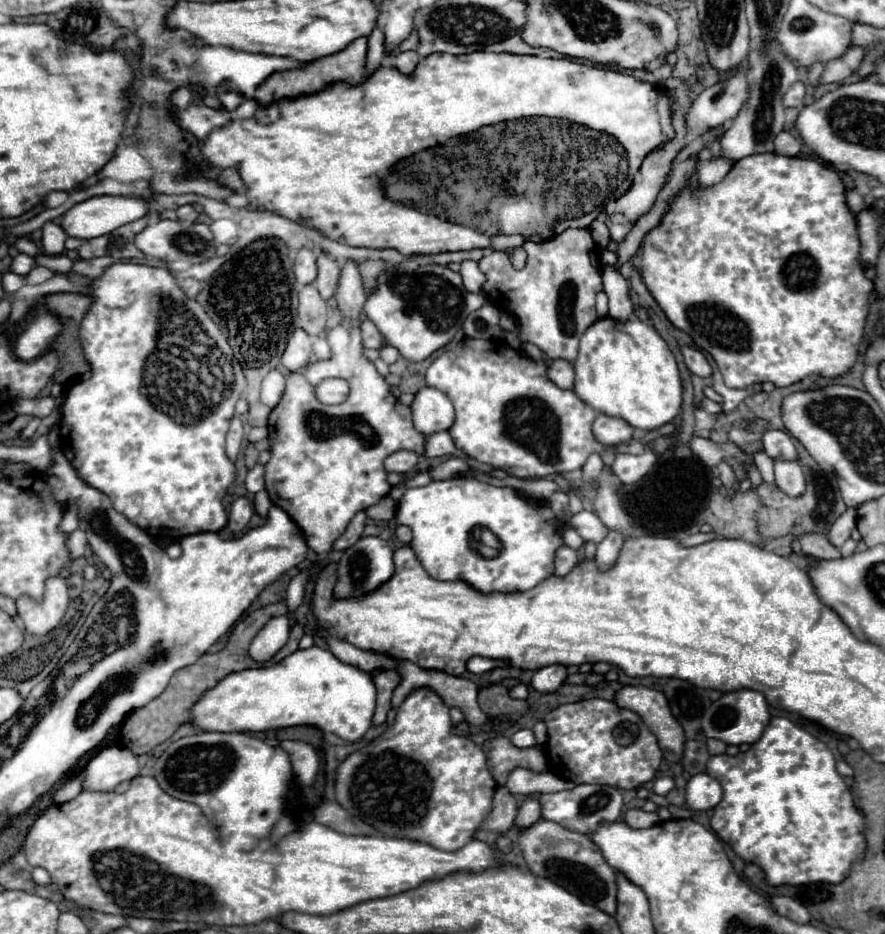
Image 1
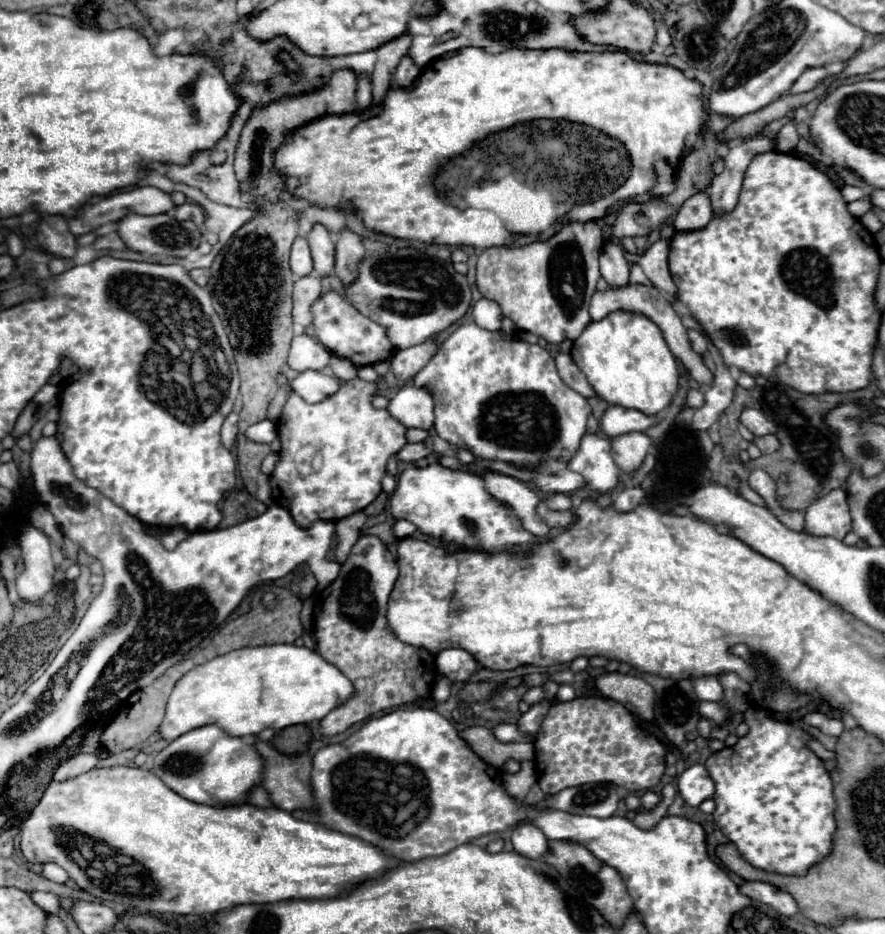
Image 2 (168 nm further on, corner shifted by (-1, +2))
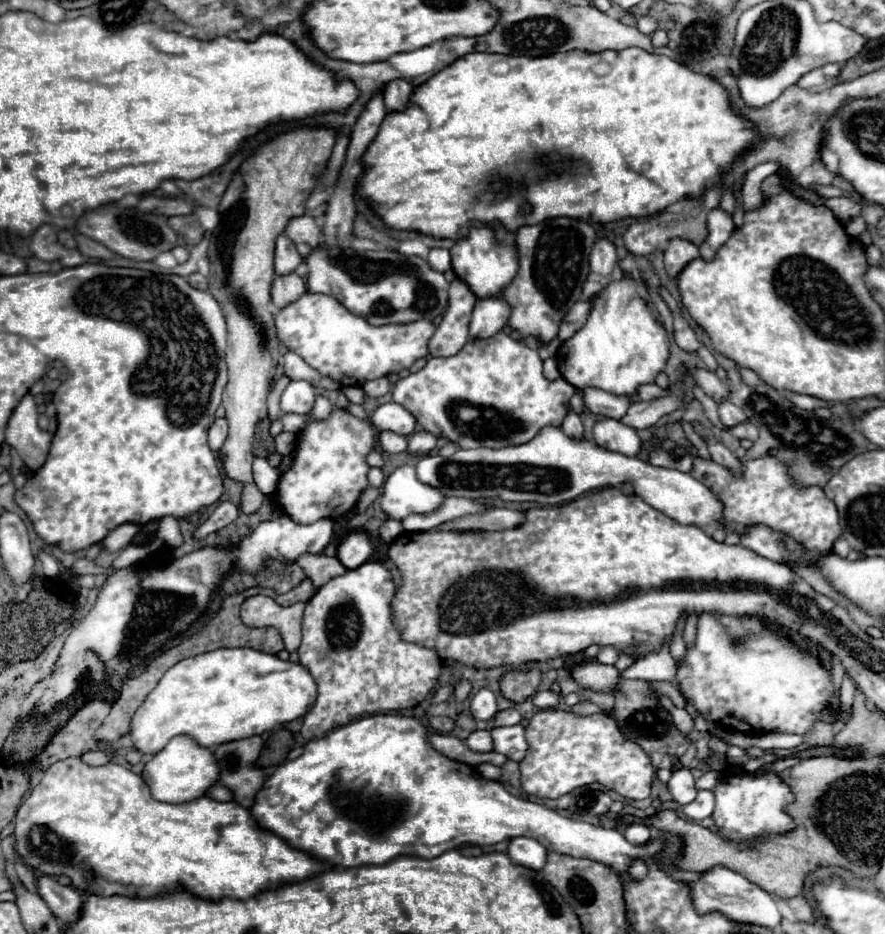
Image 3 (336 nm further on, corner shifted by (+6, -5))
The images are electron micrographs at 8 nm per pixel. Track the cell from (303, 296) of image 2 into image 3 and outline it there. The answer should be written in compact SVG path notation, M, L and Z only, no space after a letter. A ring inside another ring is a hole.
M297 273L275 275L271 283L271 303L275 309L281 309L287 303L295 301L299 295L303 295L303 291L307 291L305 279L299 277Z

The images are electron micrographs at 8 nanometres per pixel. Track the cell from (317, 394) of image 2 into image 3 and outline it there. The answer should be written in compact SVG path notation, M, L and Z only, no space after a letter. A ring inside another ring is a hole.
M291 381L281 395L281 413L307 413L315 401L315 387L303 381Z

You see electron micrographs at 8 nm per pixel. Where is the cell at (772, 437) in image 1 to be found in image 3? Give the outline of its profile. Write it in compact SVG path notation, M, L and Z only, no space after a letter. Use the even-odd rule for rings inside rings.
M721 401L717 405L717 411L719 411L719 419L725 427L735 427L737 423L745 421L747 415L743 413L743 409L739 409L737 405L733 405L731 401Z

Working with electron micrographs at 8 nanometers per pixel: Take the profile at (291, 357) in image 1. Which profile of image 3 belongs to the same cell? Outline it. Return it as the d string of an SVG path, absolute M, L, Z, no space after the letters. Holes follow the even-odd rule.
M287 351L285 353L285 375L289 379L303 379L307 383L311 383L313 387L321 387L321 389L339 389L339 383L319 375L319 371L315 371L313 367L309 367L297 353Z

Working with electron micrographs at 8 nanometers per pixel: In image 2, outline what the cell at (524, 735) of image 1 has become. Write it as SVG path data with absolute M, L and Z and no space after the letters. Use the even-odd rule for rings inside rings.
M500 724L494 728L494 736L500 740L500 742L532 742L534 738L520 732L516 724Z

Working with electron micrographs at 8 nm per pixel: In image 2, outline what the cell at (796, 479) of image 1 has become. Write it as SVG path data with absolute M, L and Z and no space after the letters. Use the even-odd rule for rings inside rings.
M762 436L762 438L756 438L756 446L760 448L762 454L776 454L780 452L782 448L782 442L776 438L776 436Z

